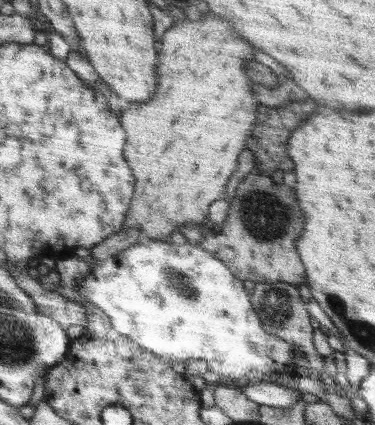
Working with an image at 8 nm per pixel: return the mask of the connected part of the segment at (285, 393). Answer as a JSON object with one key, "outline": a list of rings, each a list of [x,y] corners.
{"outline":[[[262,382],[256,383],[256,385],[247,384],[240,387],[240,389],[250,401],[254,401],[259,406],[286,409],[286,407],[292,407],[296,401],[304,399],[300,390],[284,387],[276,382]]]}

